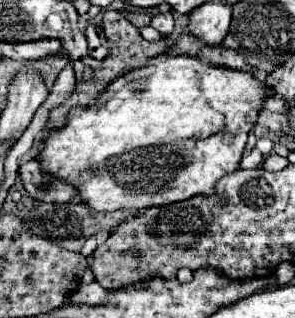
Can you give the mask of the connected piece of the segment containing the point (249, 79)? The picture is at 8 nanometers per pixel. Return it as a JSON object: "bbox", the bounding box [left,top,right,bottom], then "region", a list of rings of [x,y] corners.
{"bbox":[38,54,270,212],"region":[[[172,54],[166,62],[142,66],[118,76],[92,106],[74,108],[66,126],[46,138],[38,160],[46,172],[70,180],[80,190],[82,202],[98,212],[118,208],[142,210],[200,194],[210,196],[216,192],[222,176],[240,168],[248,132],[254,128],[268,96],[270,88],[252,72],[214,66],[198,56]]]}

